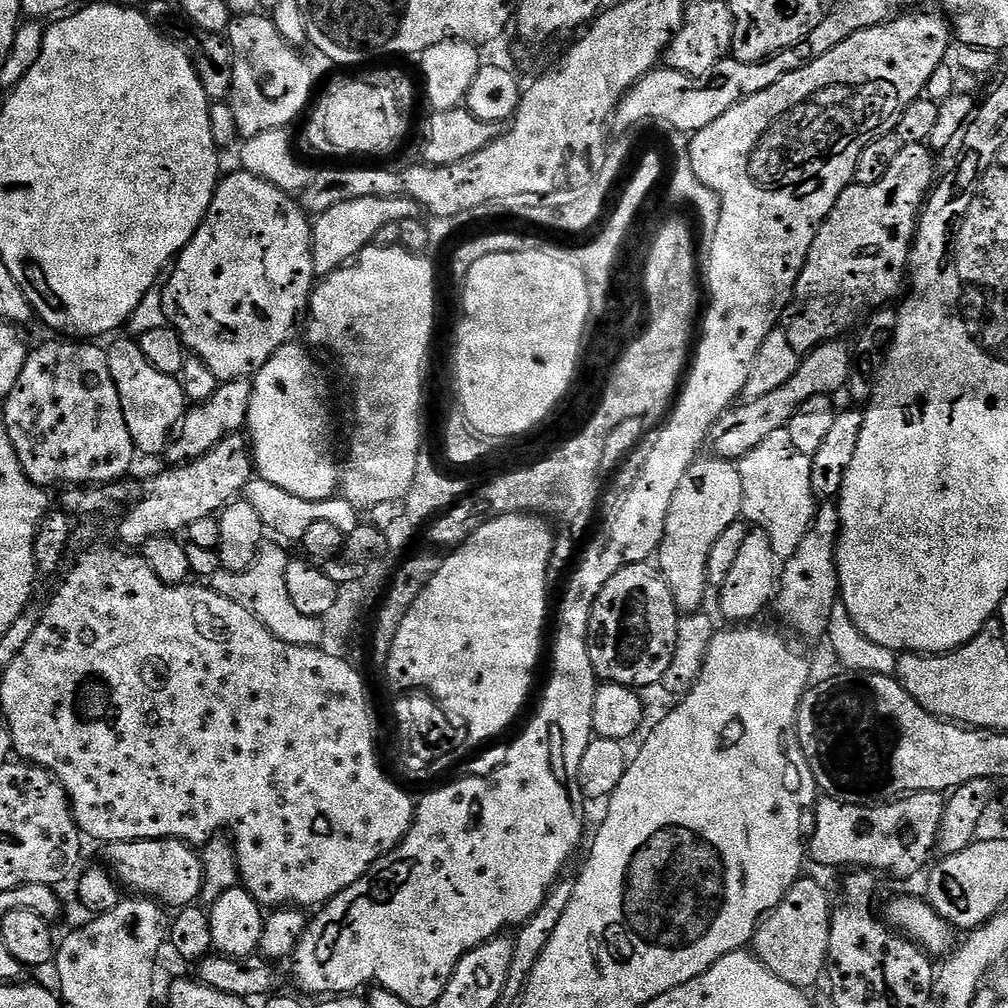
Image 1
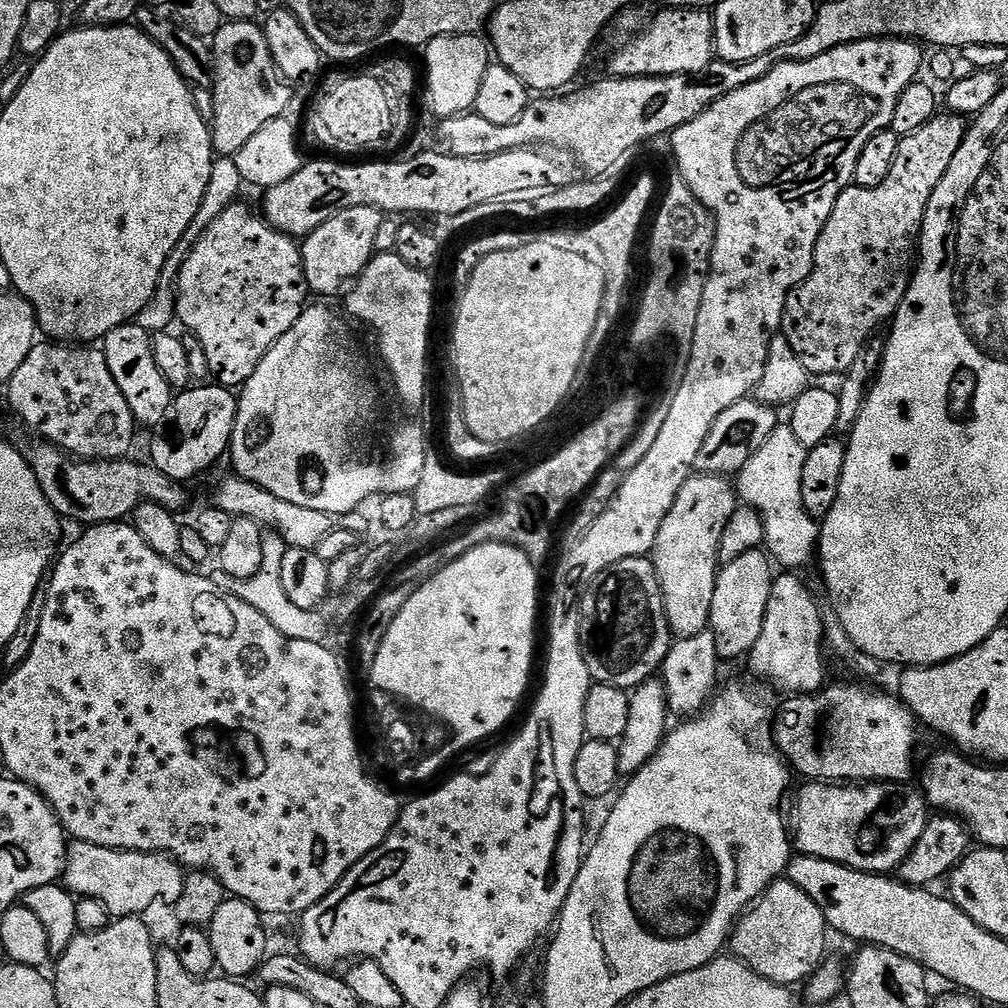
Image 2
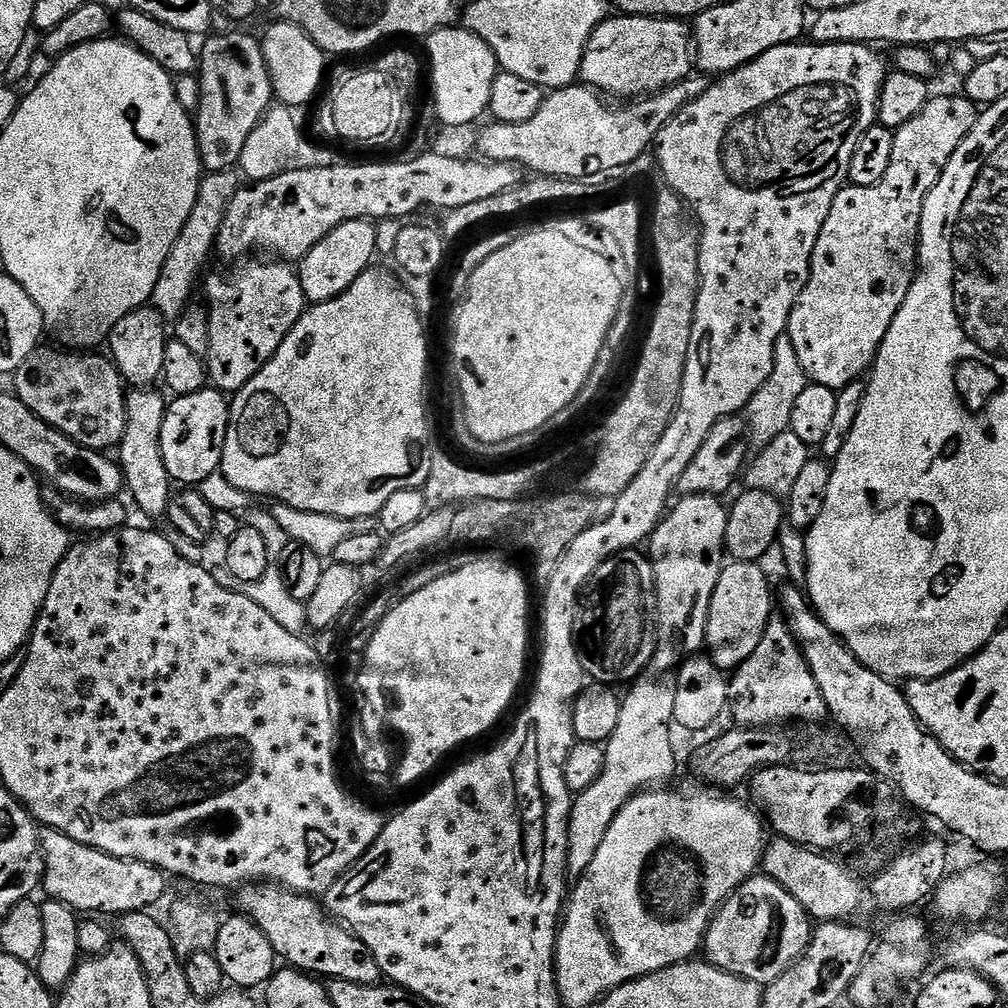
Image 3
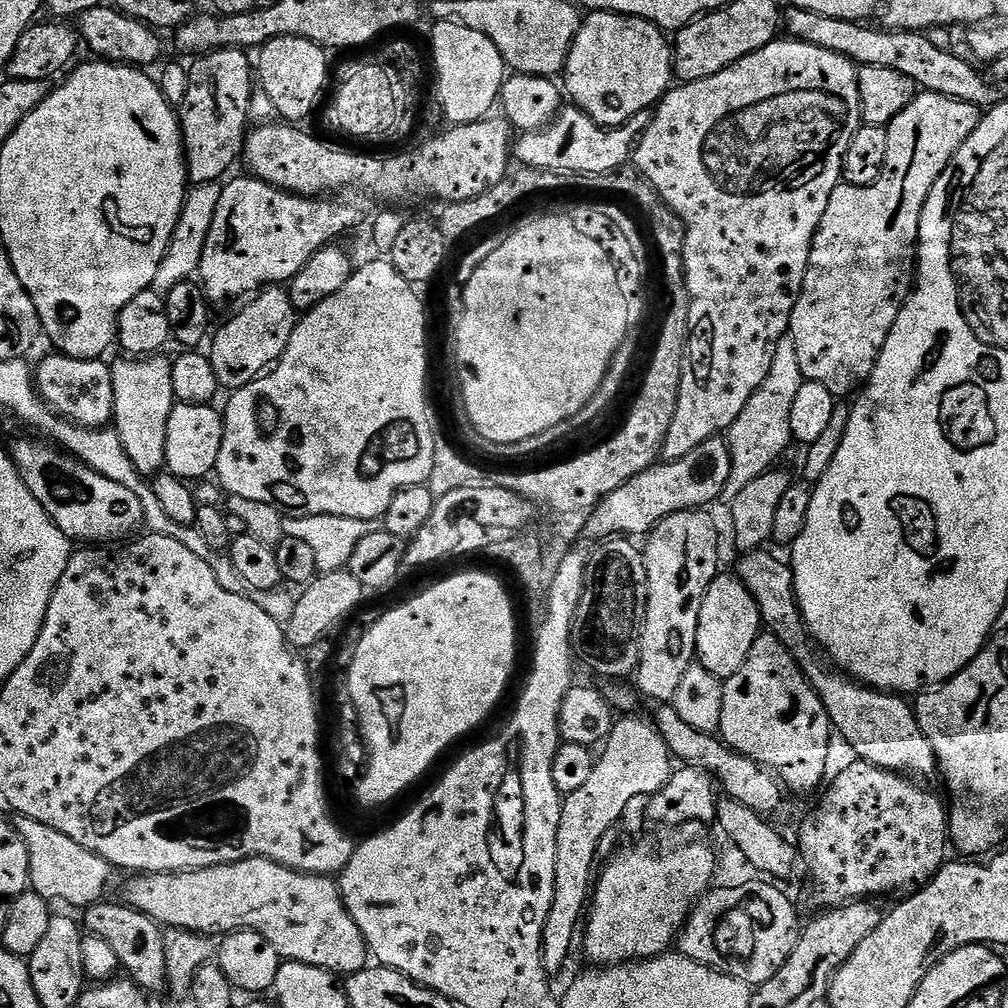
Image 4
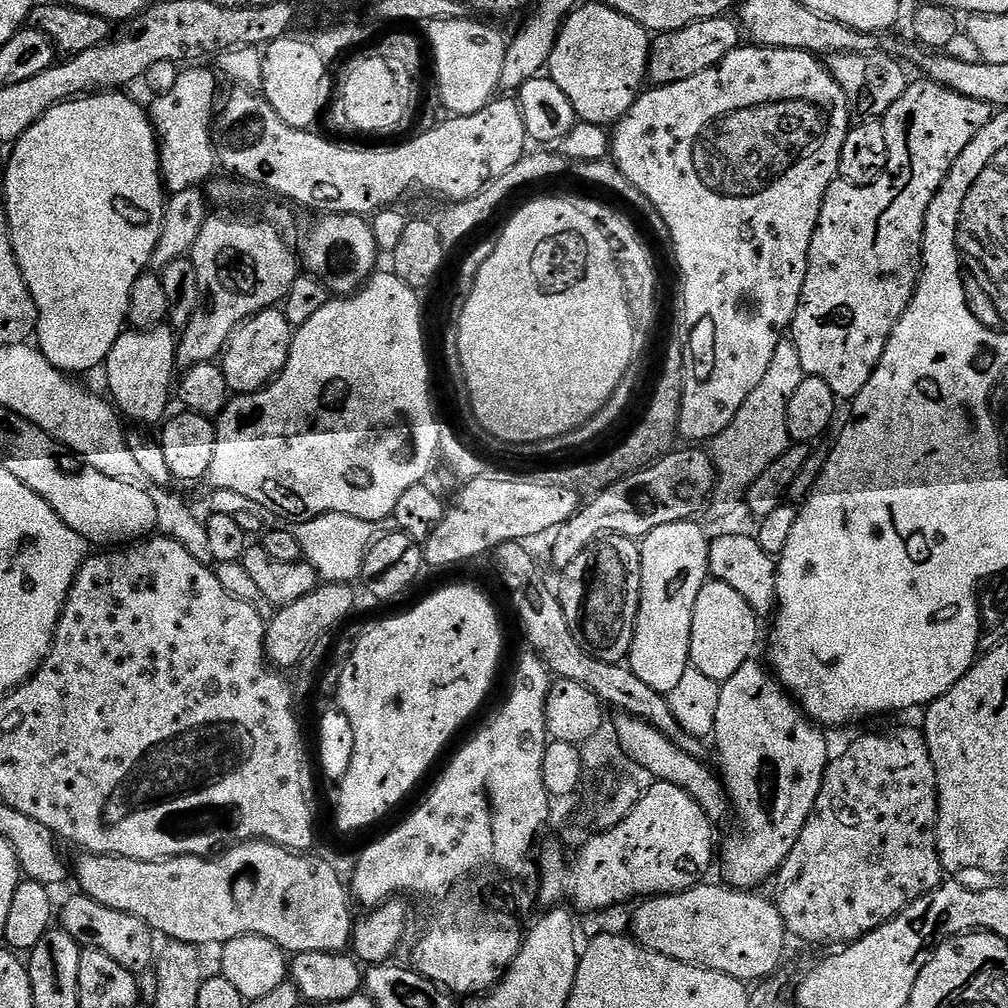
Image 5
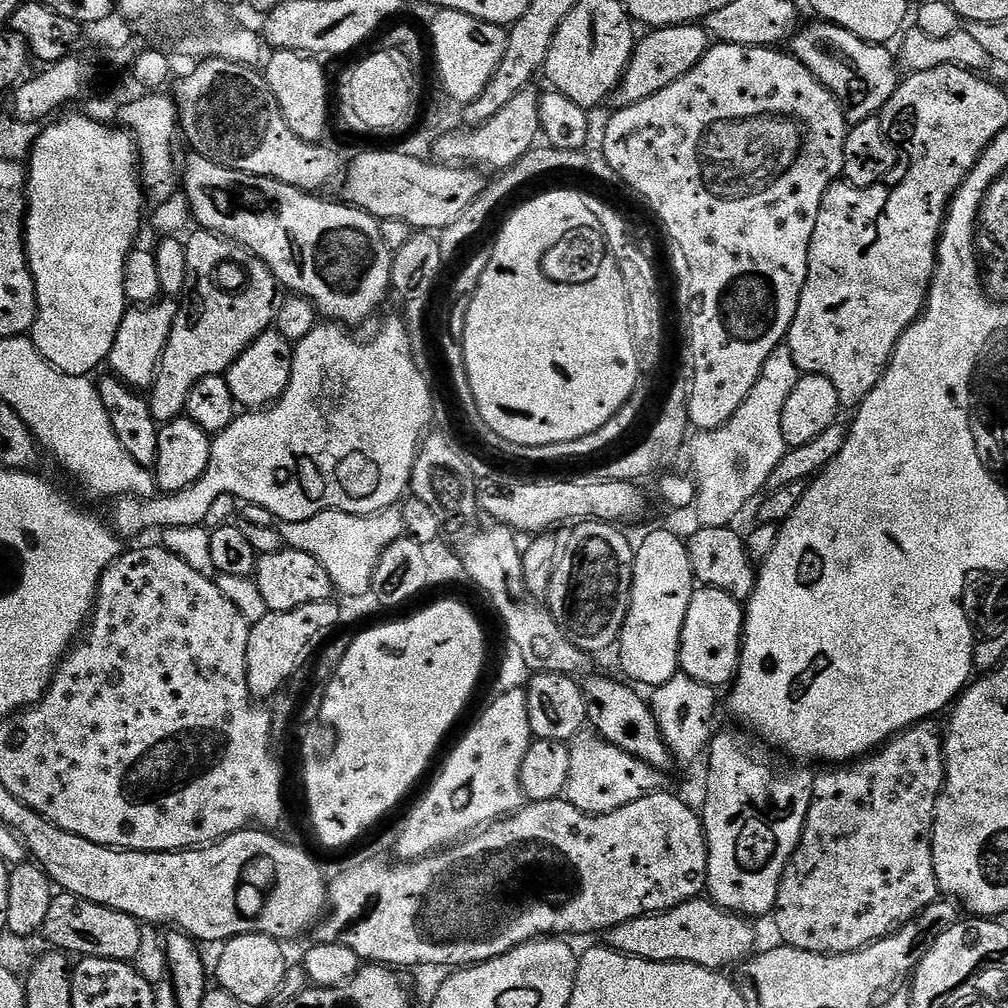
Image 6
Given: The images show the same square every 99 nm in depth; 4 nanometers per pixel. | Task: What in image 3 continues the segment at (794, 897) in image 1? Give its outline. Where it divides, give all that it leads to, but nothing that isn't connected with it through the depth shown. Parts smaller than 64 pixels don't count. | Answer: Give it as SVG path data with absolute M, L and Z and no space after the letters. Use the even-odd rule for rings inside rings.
M751 876L710 922L702 956L723 972L761 986L775 982L812 943L814 921L778 882L769 876Z

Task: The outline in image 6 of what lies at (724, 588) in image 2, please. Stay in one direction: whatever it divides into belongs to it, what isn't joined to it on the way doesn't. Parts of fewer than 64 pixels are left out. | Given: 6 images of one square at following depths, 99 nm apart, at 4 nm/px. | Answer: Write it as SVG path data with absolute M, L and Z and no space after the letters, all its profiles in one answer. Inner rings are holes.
M697 587L690 598L690 610L686 610L686 622L682 626L680 639L680 672L694 682L702 682L717 690L731 685L736 679L736 670L740 665L740 643L744 637L745 605L717 588Z

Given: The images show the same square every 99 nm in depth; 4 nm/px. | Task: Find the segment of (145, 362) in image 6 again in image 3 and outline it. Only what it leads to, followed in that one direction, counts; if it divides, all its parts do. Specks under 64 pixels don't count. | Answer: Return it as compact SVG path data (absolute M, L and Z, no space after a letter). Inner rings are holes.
M132 390L127 393L124 405L126 406L126 430L118 445L118 463L120 469L124 471L124 482L127 495L132 495L132 500L148 516L167 517L168 505L173 503L174 481L168 476L166 462L162 462L162 422L166 411L166 400L163 400L156 390Z

